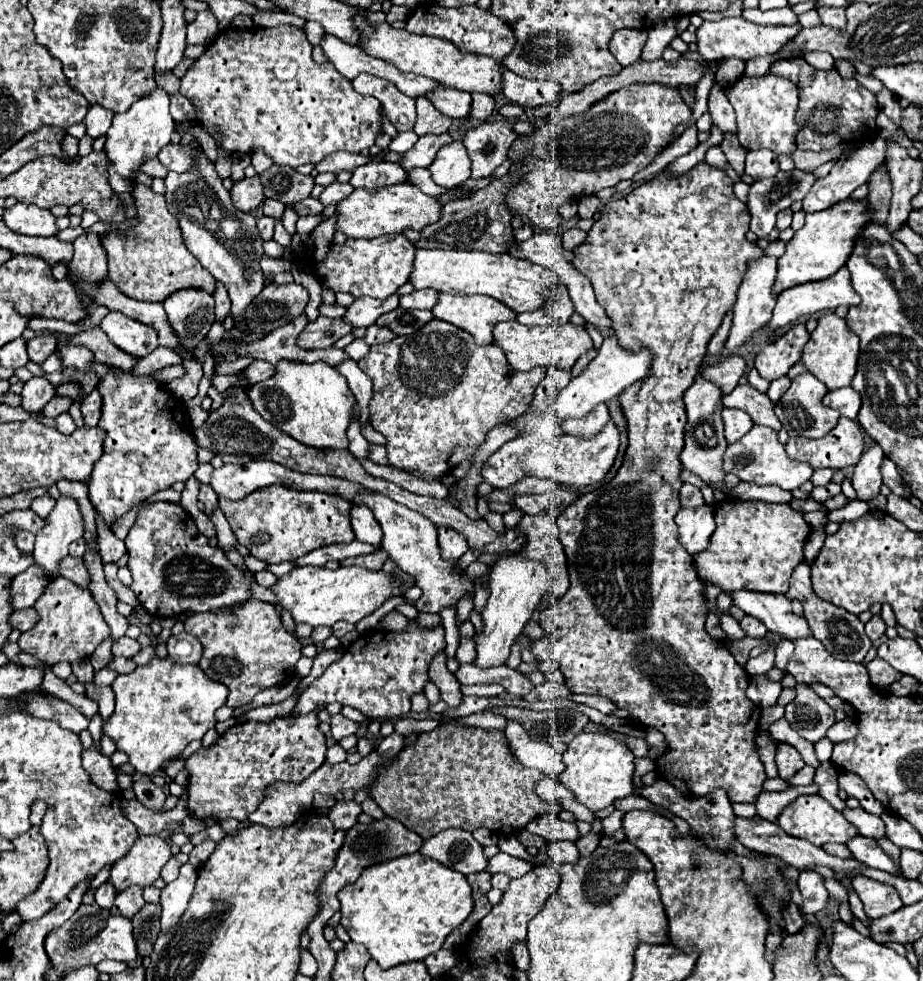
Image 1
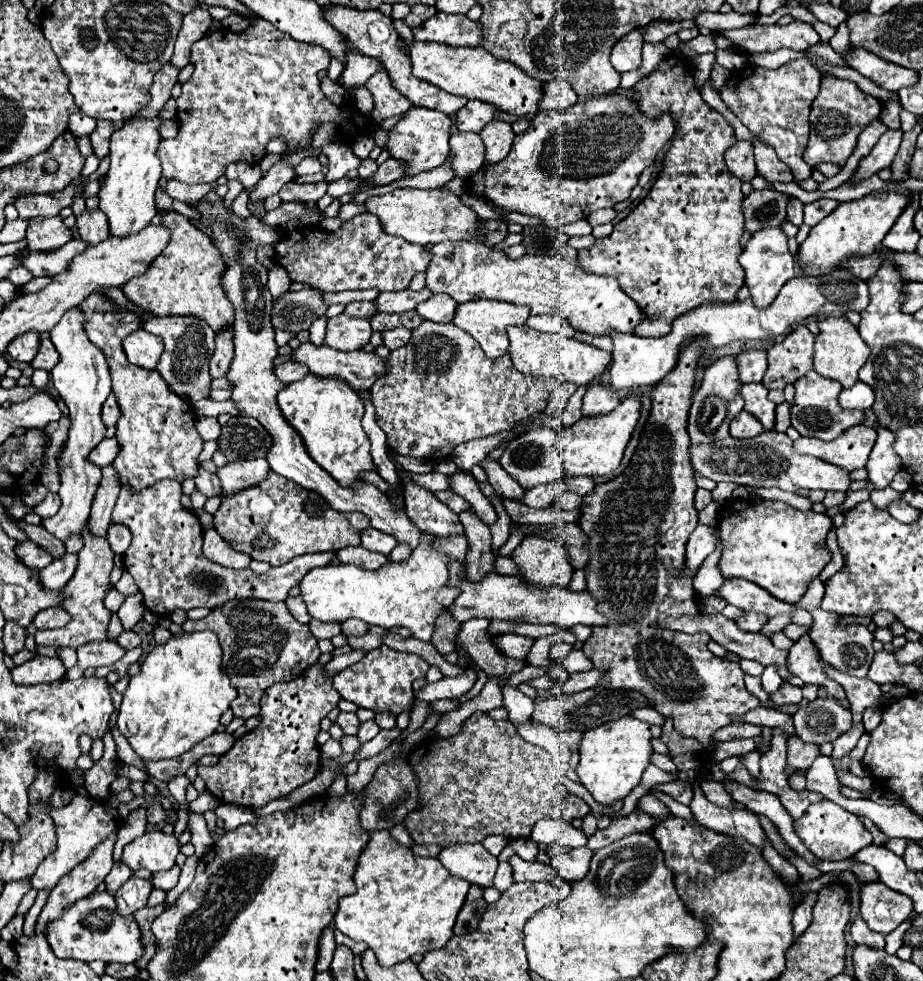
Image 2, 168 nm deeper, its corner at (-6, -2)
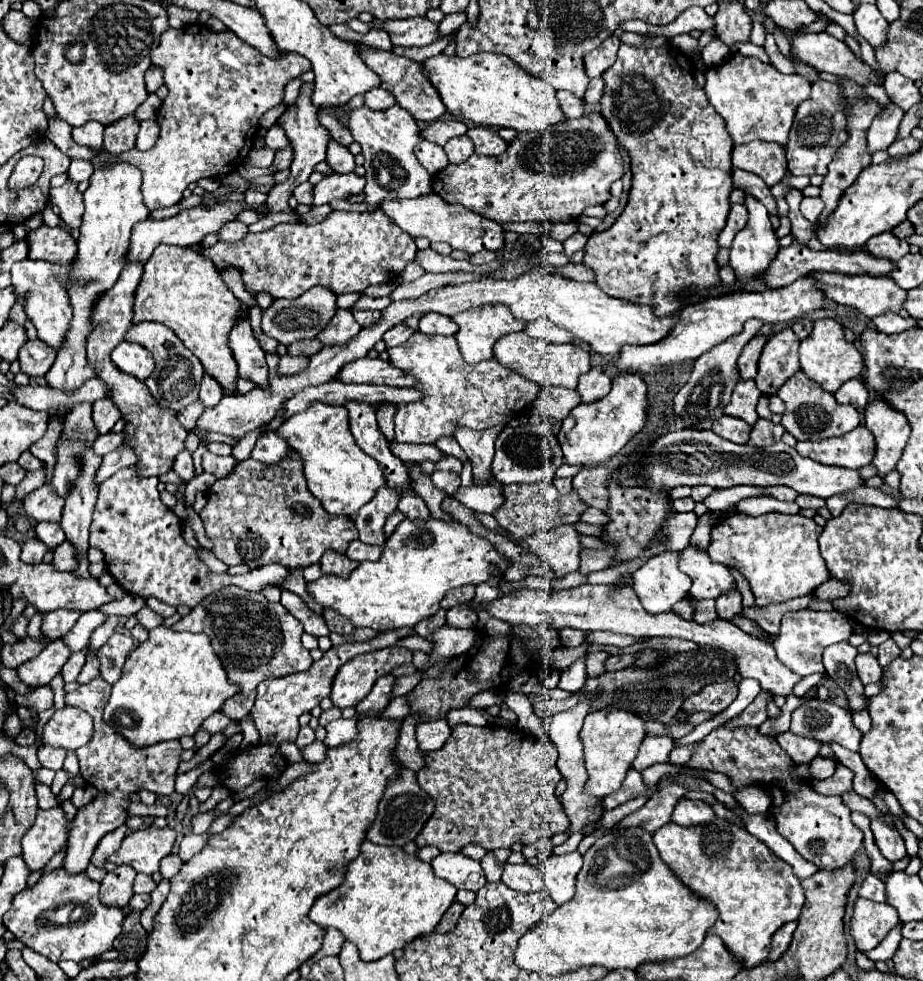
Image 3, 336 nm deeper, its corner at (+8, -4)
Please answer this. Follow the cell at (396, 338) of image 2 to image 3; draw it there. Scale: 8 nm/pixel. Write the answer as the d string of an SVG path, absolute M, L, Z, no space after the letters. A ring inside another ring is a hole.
M394 325L392 329L388 329L382 337L382 341L386 343L386 347L394 347L394 345L402 345L414 331L408 329L406 325Z

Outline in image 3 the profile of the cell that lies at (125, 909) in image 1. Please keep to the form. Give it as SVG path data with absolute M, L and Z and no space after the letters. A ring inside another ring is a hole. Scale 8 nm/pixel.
M120 865L112 873L106 873L106 877L100 883L100 901L108 907L124 909L134 895L134 877L136 871L126 865Z

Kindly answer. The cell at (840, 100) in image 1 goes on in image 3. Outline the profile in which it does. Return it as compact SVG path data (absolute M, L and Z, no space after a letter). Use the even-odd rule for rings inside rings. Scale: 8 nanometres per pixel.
M830 81L812 83L812 95L800 103L794 125L790 129L790 141L786 145L788 171L792 175L826 175L830 161L848 139L848 115L842 87Z

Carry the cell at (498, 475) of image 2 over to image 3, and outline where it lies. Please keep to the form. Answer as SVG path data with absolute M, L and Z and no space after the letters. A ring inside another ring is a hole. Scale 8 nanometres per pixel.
M458 427L454 435L472 463L472 477L484 485L488 485L492 479L492 471L488 465L492 465L494 441L500 431L502 427L492 427L486 431L470 431L466 427Z

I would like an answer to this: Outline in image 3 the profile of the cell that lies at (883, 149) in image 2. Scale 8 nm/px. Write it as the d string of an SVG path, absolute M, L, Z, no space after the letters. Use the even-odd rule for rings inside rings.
M890 103L870 125L868 129L868 153L876 153L876 151L884 151L888 149L894 139L896 139L896 131L900 125L904 111Z

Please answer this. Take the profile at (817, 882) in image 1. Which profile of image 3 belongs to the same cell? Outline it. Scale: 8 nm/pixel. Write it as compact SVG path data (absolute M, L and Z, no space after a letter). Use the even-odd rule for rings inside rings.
M798 921L786 923L786 925L782 925L782 927L774 933L774 937L772 937L772 949L770 949L770 955L768 955L766 961L776 961L776 959L780 959L780 955L788 949L788 945L790 945L790 941L792 941L792 933L794 933L794 929L796 929L796 923L798 923Z

